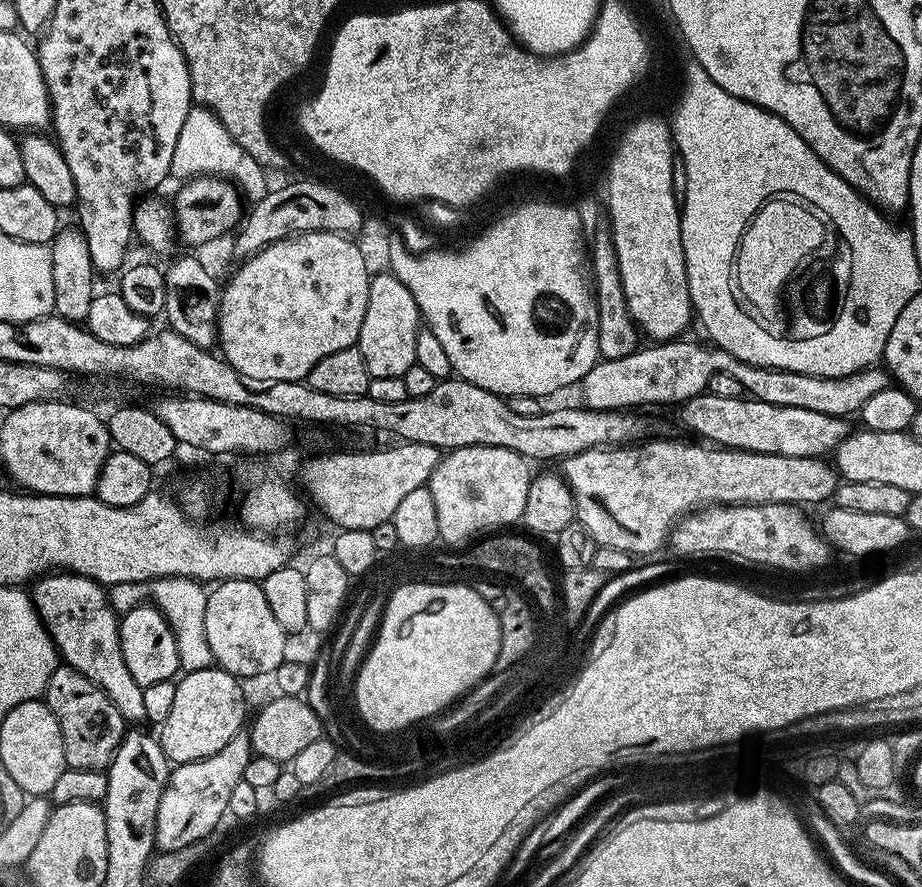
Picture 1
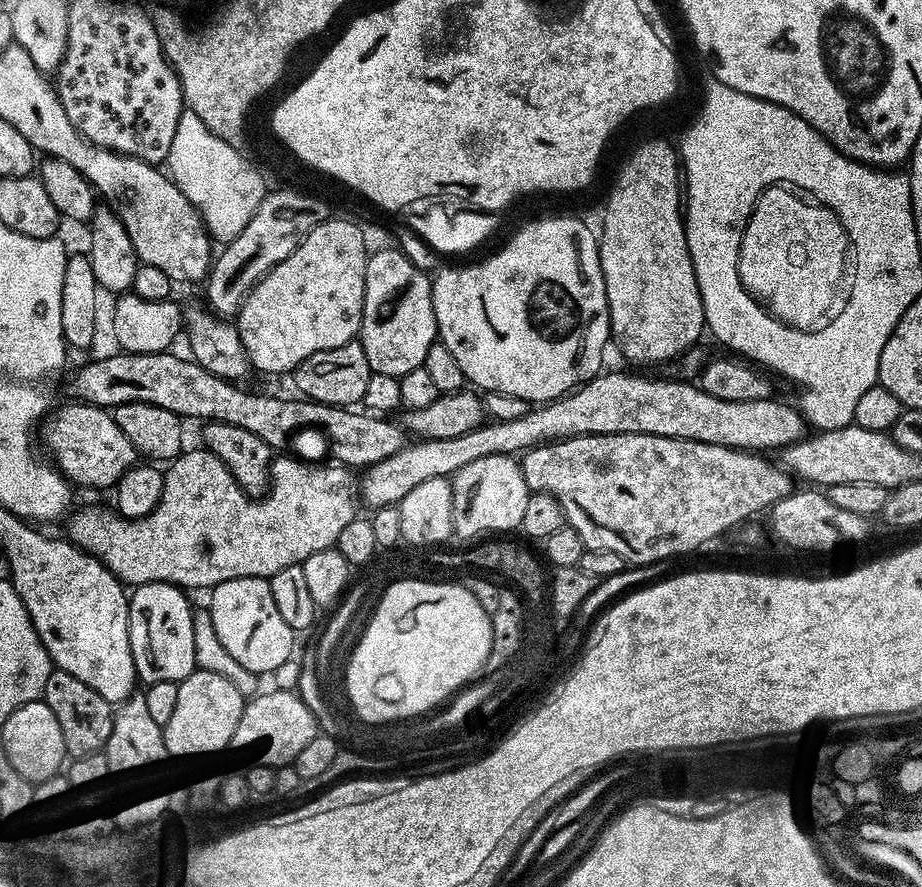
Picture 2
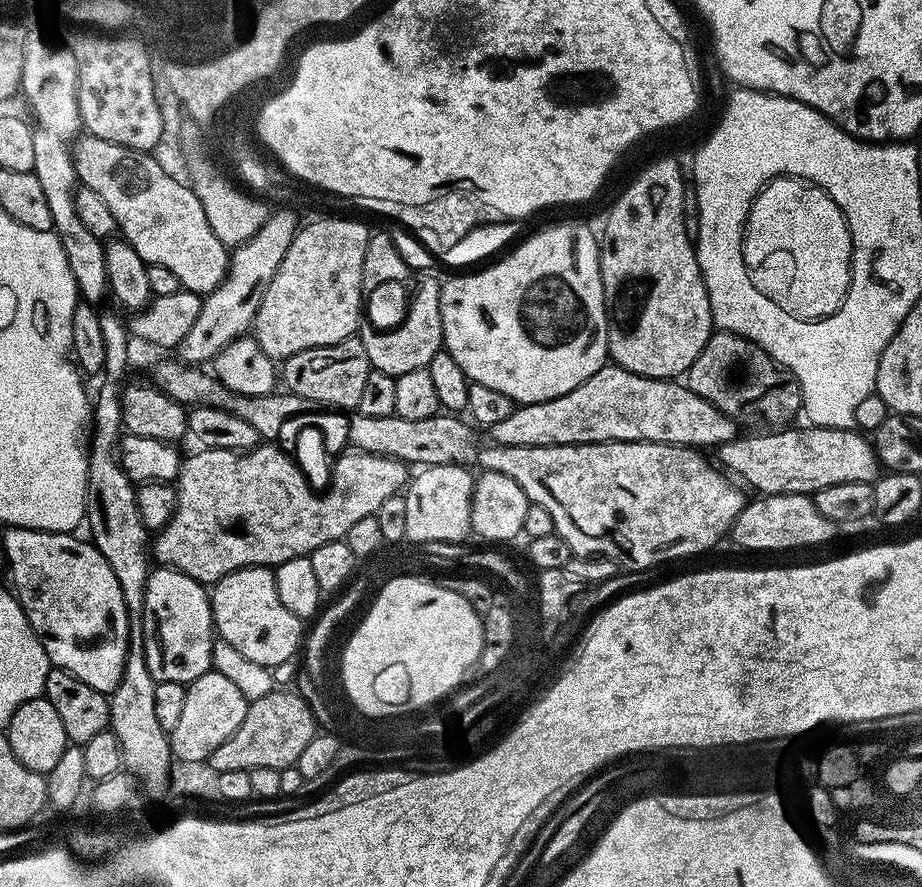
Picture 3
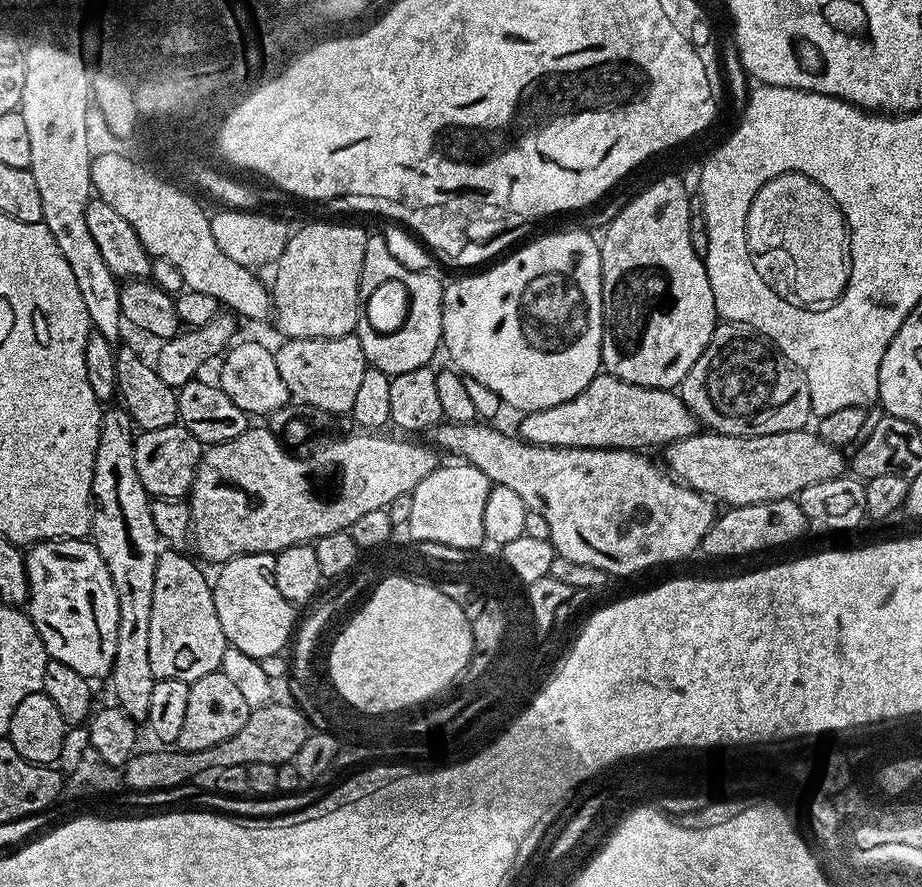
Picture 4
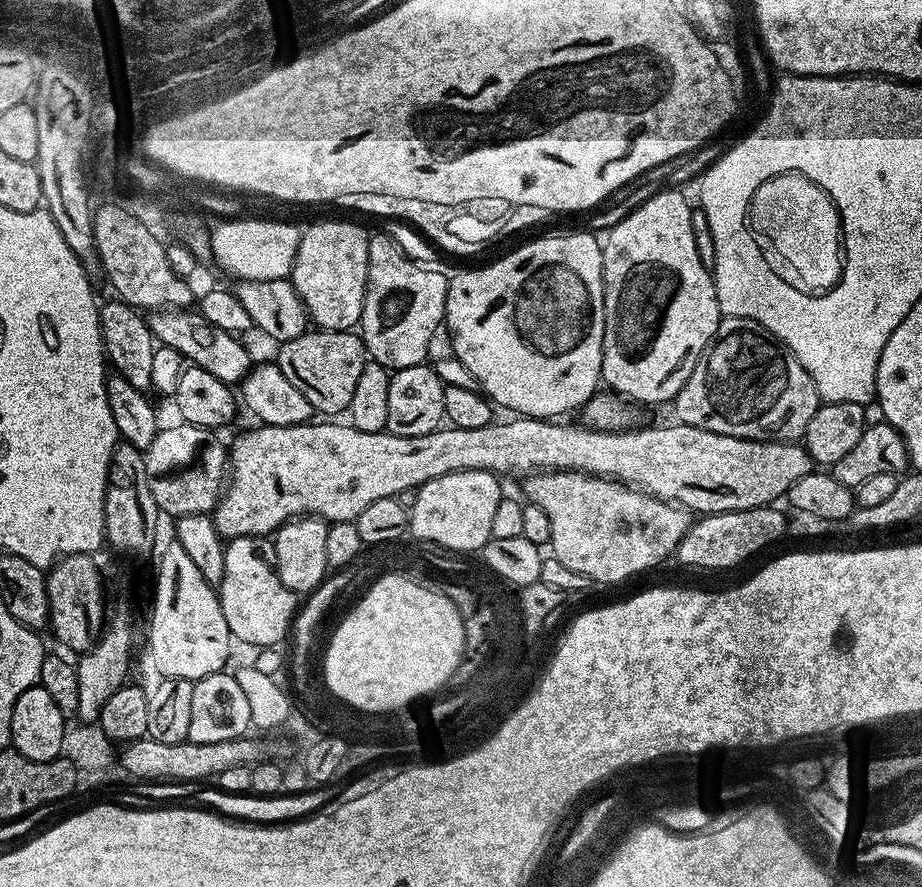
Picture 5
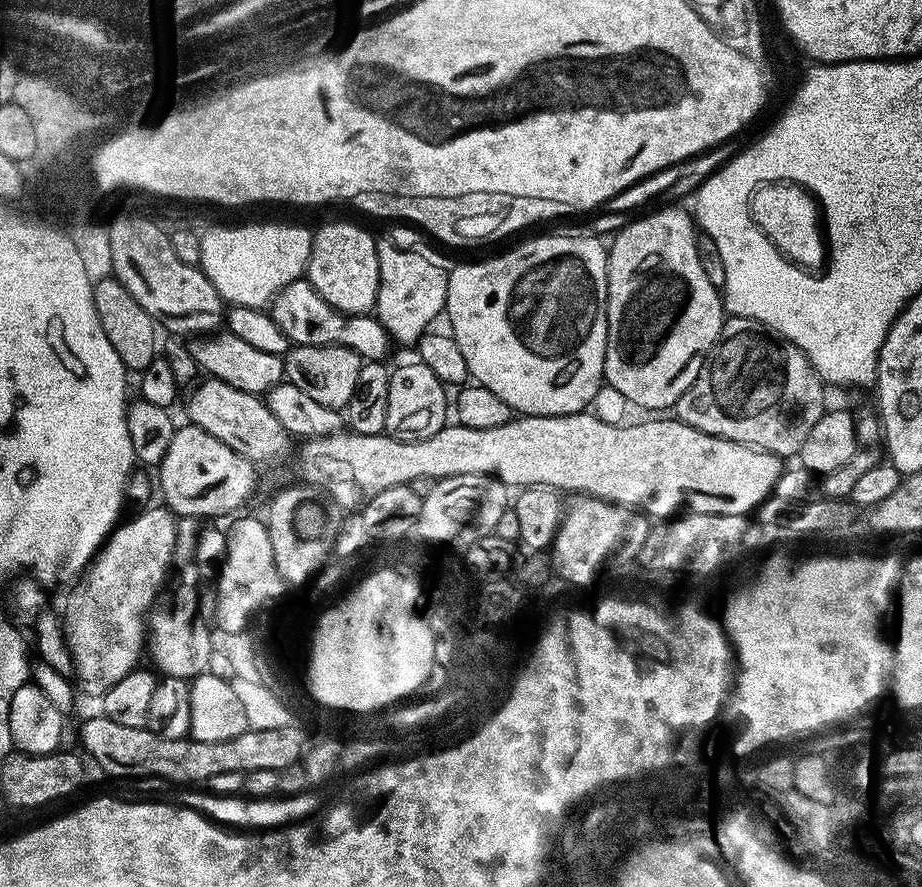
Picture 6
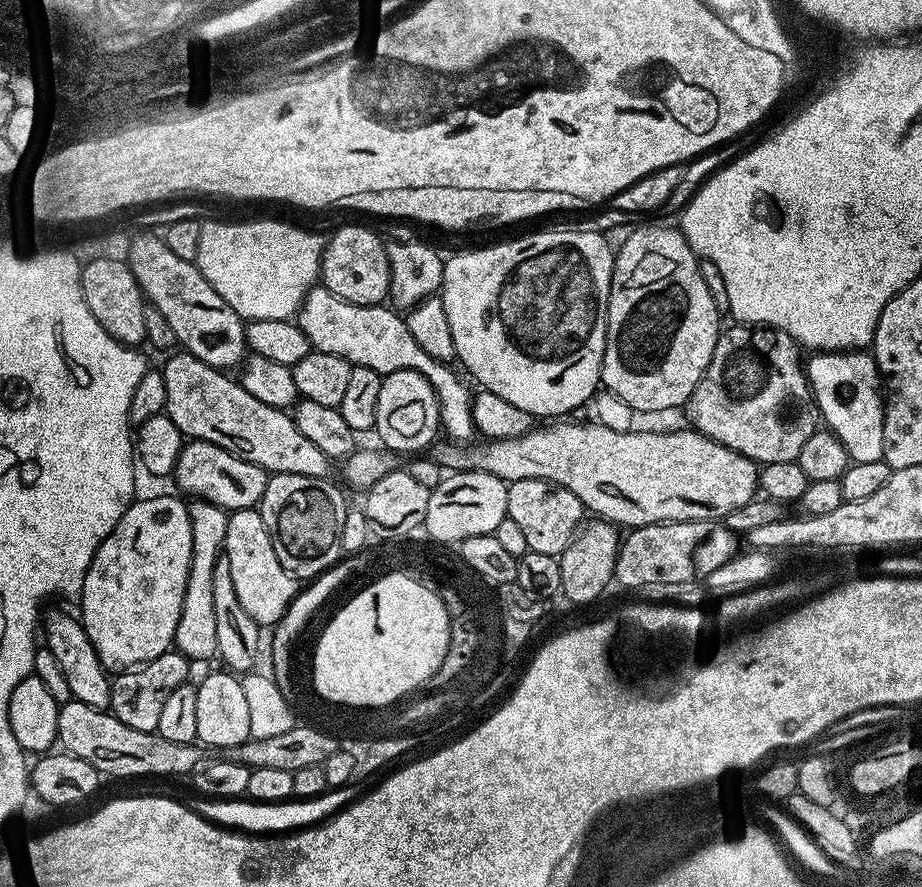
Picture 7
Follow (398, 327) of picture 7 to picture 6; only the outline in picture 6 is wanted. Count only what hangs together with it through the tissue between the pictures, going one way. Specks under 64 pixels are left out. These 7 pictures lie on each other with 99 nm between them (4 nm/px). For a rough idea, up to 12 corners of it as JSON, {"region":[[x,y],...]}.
{"region":[[306,278],[273,298],[292,346],[342,346],[383,361],[388,331],[375,315],[334,310]]}

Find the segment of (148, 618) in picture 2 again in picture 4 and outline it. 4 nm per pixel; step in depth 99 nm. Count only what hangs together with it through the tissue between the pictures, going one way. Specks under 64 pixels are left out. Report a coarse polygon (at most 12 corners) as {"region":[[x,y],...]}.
{"region":[[180,550],[154,572],[150,667],[188,685],[230,647],[212,584]]}

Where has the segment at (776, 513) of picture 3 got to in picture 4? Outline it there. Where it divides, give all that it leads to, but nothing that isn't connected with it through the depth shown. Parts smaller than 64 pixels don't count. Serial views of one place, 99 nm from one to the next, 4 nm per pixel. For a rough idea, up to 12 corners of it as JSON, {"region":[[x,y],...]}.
{"region":[[791,497],[732,506],[700,547],[734,558],[798,539],[808,528]]}

